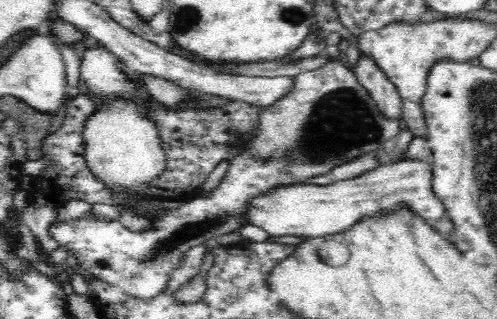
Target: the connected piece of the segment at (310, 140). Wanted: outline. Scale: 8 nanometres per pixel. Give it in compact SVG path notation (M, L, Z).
M327 33L327 47L321 54L327 58L327 63L323 63L319 69L293 76L293 89L287 92L285 97L260 110L256 134L253 136L255 139L251 138L249 151L244 150L239 157L234 157L230 161L225 177L212 192L183 202L179 207L167 211L151 229L143 232L125 229L117 217L97 218L90 211L84 217L68 222L57 217L49 227L51 238L55 238L56 245L63 245L70 250L69 253L77 258L78 268L85 276L109 283L124 294L137 299L151 299L163 295L167 283L171 281L171 273L179 269L183 256L187 255L189 249L209 239L219 241L223 235L238 232L246 225L246 211L255 196L264 194L273 187L295 185L319 173L329 173L337 165L343 165L362 153L378 150L402 130L400 120L385 118L367 89L359 83L355 72L338 60L338 44L341 40L339 33Z

